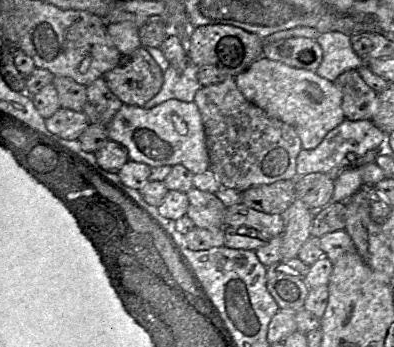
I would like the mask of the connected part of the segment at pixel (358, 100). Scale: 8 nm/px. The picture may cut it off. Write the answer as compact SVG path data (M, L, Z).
M357 70L339 75L333 84L342 94L342 110L346 120L371 120L377 108L377 93L360 77Z

